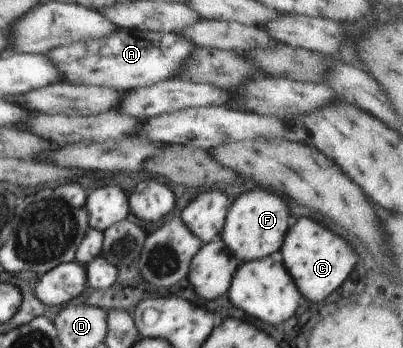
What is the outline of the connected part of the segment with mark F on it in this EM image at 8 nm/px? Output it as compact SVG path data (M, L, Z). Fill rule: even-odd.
M259 187L254 191L246 191L235 199L228 208L220 236L238 263L262 259L281 249L293 221L288 209L282 197Z

